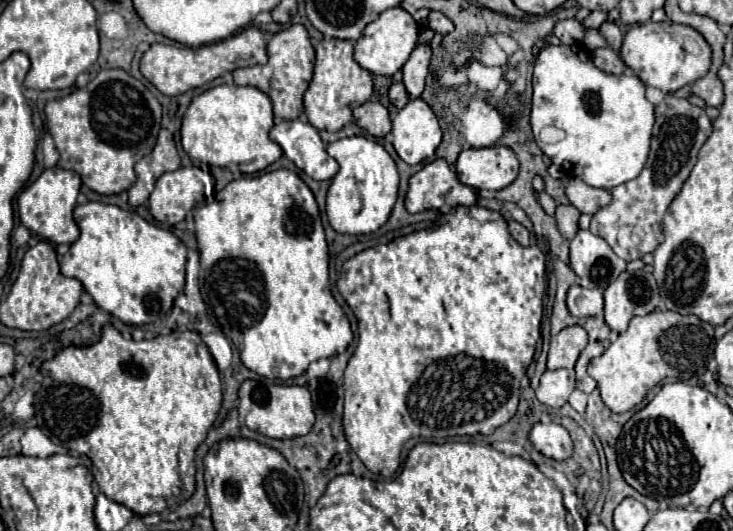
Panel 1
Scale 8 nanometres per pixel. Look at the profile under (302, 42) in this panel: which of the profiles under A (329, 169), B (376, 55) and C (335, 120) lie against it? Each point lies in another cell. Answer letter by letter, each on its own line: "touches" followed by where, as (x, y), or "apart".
A: touches (286, 119)
B: apart
C: touches (310, 79)

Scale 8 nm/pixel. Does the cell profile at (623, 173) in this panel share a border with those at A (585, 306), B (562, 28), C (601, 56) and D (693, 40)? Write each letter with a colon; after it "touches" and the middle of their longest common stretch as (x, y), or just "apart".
A: apart
B: touches (571, 45)
C: touches (603, 70)
D: touches (637, 77)

